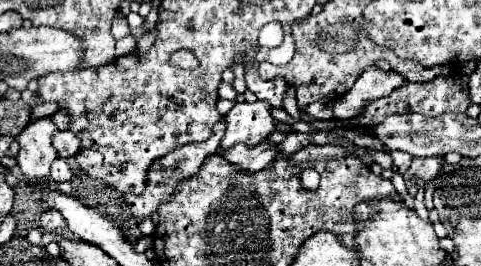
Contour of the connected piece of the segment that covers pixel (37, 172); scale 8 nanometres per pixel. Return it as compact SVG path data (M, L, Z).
M50 117L38 119L30 123L20 135L20 151L18 151L18 165L22 173L28 179L42 179L50 173L50 163L58 157L58 153L52 149L50 137L56 133L56 125L50 121Z

